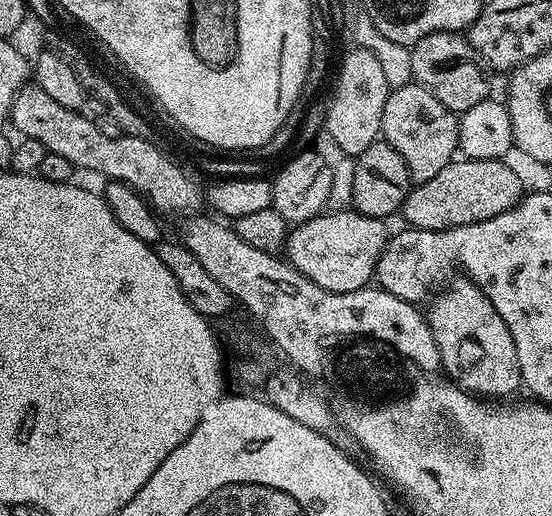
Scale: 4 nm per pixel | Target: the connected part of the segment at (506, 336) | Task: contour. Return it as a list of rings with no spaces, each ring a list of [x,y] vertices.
[[[459,274],[449,284],[434,293],[431,312],[426,313],[446,379],[480,398],[514,397],[511,395],[521,388],[519,363],[517,346],[513,346],[513,334],[509,334],[505,318],[493,310],[493,302],[466,275]]]

